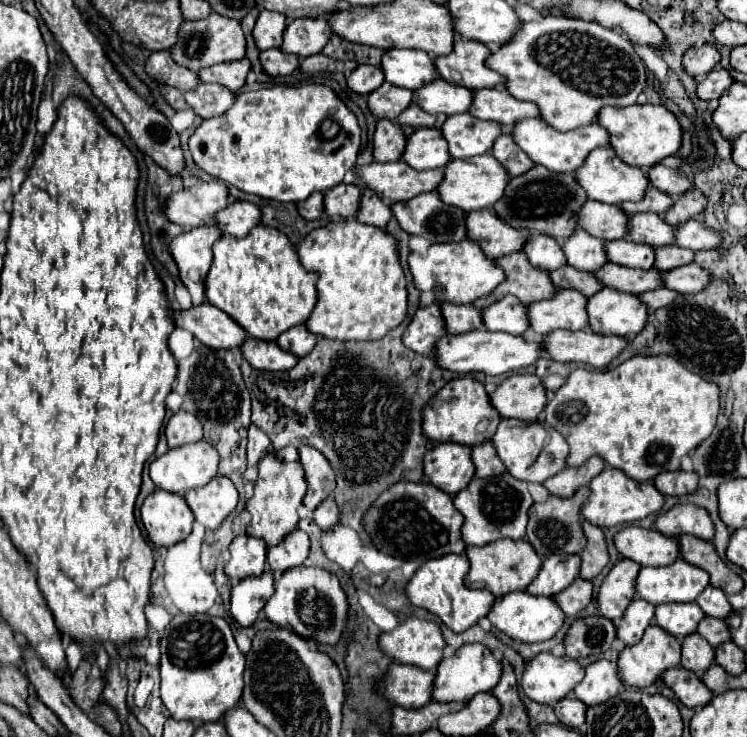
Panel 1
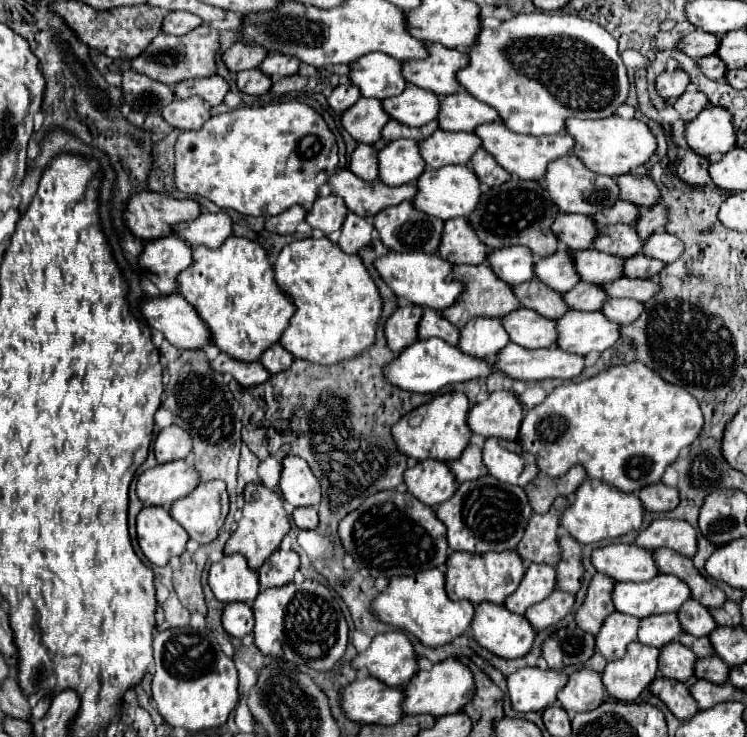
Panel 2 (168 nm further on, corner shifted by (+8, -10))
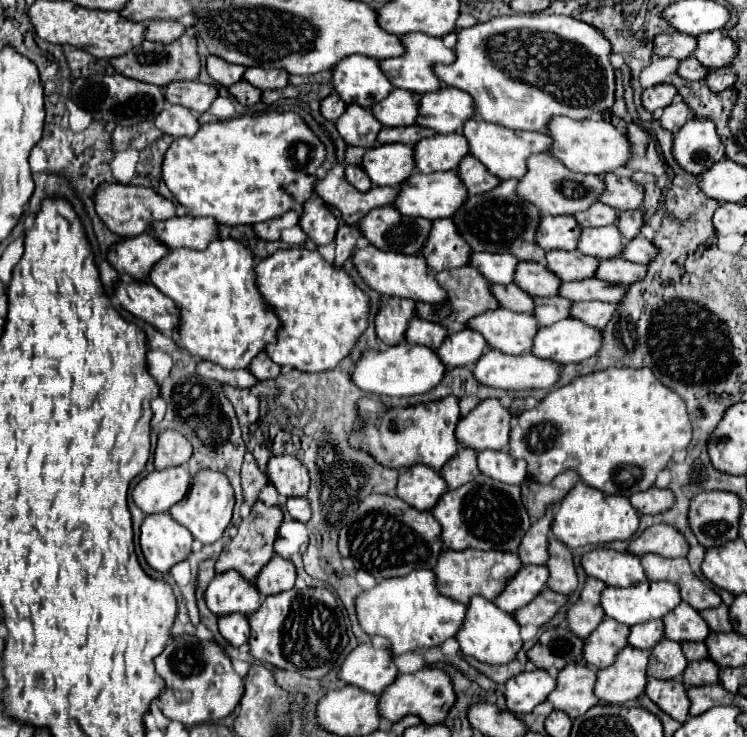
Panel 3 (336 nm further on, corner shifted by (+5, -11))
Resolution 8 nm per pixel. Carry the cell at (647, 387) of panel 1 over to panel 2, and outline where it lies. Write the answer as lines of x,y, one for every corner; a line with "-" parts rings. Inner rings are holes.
635,361
629,365
611,367
593,379
557,387
541,405
525,413
519,443
523,451
537,457
539,469
549,477
561,477
569,471
569,467
579,463
585,467
589,479
601,479
621,491
633,493
645,485
661,481
667,465
677,459
679,451
699,437
703,421
701,407
693,395
673,383
665,383
665,379
661,379
653,369

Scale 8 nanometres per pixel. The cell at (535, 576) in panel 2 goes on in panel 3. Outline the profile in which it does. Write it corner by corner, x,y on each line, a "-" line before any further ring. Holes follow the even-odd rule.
522,566
516,576
508,582
504,592
494,600
494,604
504,612
514,612
522,606
526,606
544,586
548,580
548,568
546,566

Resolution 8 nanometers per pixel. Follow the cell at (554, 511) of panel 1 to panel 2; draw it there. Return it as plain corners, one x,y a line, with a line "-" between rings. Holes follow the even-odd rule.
557,497
549,513
545,515
533,515
527,523
525,535
517,547
517,553
527,563
553,563
557,561
541,561
541,559
559,559
561,547
557,547
557,529
561,521
561,511
569,507
569,499
-
539,559
539,561
537,561

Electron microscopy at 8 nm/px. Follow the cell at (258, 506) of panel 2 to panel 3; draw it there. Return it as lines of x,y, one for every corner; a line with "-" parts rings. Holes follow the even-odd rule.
256,502
252,506
250,516
240,522
236,538
218,556
216,566
214,566
216,574
228,572
228,570
236,570
248,582
254,582
254,578
258,576
262,566
274,556
274,540
278,536
278,528
280,528
282,518
284,518
284,514
282,514
282,510
278,506
264,506
262,502

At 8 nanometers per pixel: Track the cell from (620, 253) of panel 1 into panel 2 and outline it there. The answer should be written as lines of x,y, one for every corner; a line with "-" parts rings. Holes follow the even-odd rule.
595,249
575,251
573,259
575,259
577,273
581,275
581,281
599,283
599,285
619,279
621,263
625,263
625,259
621,259
621,257
613,257
609,253
601,253

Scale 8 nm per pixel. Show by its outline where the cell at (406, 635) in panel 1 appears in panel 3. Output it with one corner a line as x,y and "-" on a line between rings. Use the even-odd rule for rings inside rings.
370,642
358,644
338,670
338,678
364,692
380,696
396,678
396,666
388,648
374,648

